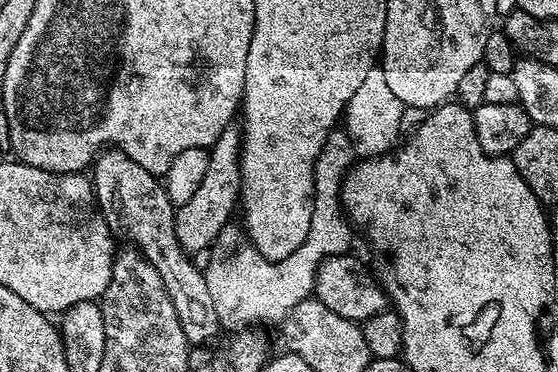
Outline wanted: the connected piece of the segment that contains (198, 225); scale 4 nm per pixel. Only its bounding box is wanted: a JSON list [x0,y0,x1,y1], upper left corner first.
[175,125,241,253]

